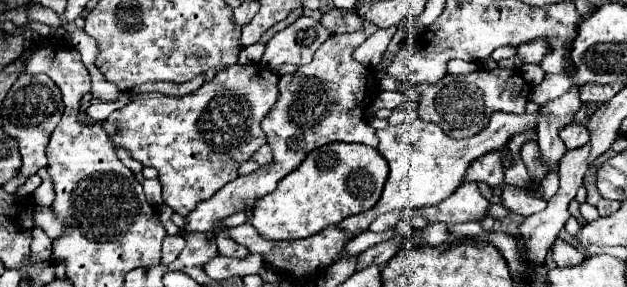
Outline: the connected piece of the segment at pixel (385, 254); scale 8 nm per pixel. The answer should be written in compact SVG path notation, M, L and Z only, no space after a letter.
M396 236L396 238L392 238L392 240L386 240L386 242L380 242L380 244L368 248L366 252L362 252L362 254L358 256L356 270L364 270L364 268L370 266L372 262L378 264L378 266L384 266L384 264L400 250L402 240L404 240L404 236Z

